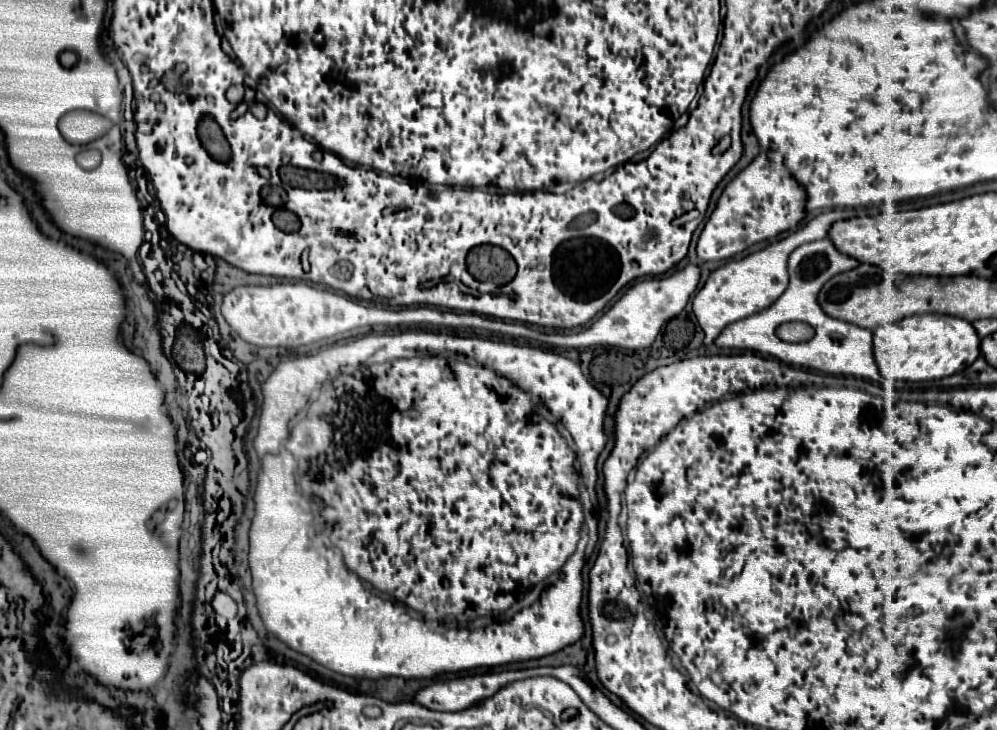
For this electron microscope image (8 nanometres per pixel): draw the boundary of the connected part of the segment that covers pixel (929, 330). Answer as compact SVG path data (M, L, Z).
M923 313L877 327L873 331L873 345L881 375L901 381L931 381L963 371L963 367L969 367L980 356L981 340L973 322L953 315Z

